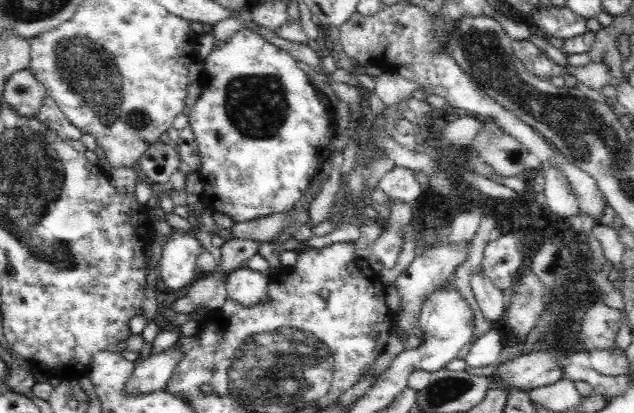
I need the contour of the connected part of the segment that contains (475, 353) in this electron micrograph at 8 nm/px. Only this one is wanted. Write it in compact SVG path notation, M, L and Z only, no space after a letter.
M488 330L482 336L473 341L470 352L466 355L465 361L470 368L481 368L492 365L499 360L499 355L504 349L502 337L496 330Z

